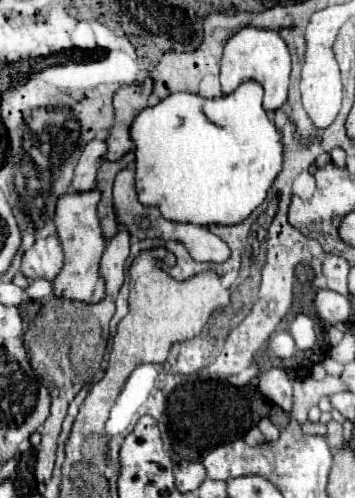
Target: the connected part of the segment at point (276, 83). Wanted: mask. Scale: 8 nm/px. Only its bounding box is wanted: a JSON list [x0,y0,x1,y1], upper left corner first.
[221,27,291,113]

